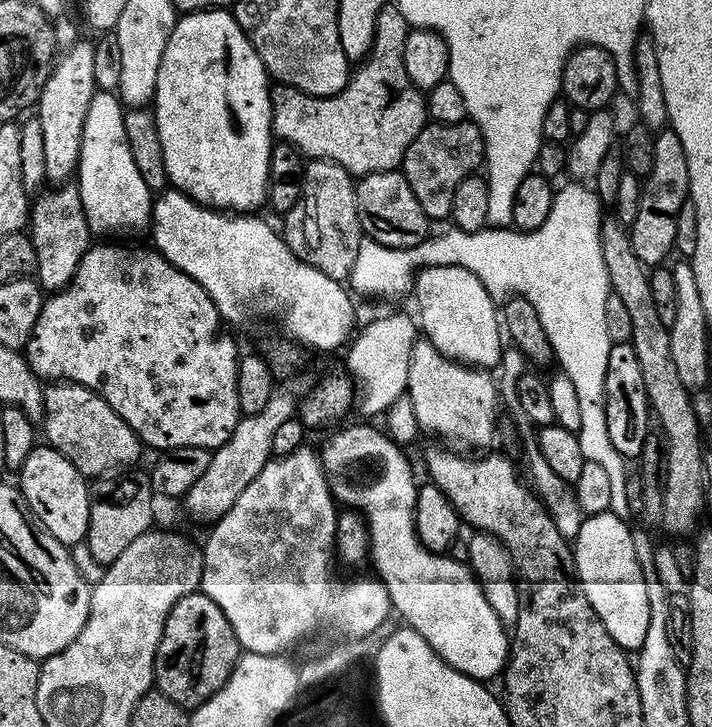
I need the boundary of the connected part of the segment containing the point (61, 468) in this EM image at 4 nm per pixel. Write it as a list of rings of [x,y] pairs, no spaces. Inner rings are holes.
[[[37,446],[30,450],[26,462],[18,469],[18,487],[24,496],[24,503],[35,514],[58,542],[66,545],[82,543],[88,539],[90,506],[93,497],[90,495],[89,481],[58,450],[47,446]]]

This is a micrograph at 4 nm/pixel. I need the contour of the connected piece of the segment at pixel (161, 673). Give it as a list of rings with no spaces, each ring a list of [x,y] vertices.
[[[202,590],[186,594],[174,604],[166,618],[166,626],[162,626],[162,638],[158,642],[156,661],[152,667],[155,691],[170,698],[170,702],[174,702],[179,708],[195,710],[226,683],[236,669],[236,662],[241,655],[238,638],[230,622],[226,622],[226,614],[218,610],[218,602],[211,600]]]

